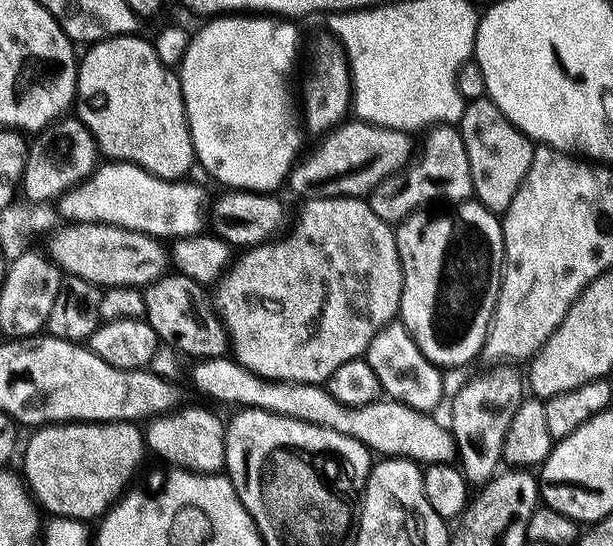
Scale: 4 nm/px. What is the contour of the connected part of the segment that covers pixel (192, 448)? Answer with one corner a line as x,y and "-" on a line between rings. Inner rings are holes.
202,407
175,409
149,420
145,428
146,446
169,466
196,475
217,475
226,470
226,428
210,411

